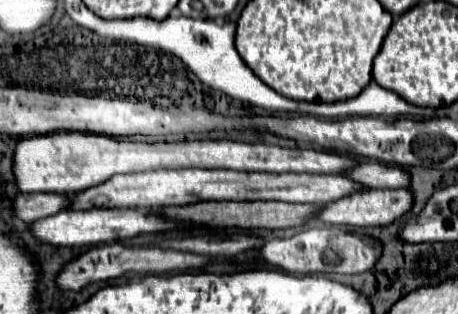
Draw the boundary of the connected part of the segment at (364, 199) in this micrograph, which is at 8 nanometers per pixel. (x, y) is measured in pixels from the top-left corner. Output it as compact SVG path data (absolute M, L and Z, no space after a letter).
M367 190L355 192L357 196L347 196L347 200L337 200L335 204L325 204L319 218L337 226L359 226L359 228L375 228L387 226L395 220L403 218L413 208L413 192L411 190Z

